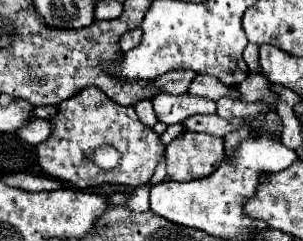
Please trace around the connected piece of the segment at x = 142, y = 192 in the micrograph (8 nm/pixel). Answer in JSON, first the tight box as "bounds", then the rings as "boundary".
{"bounds":[126,183,150,211],"boundary":[[[148,183],[138,187],[126,207],[132,209],[132,211],[146,211],[148,209],[148,193],[150,193],[150,185]]]}

